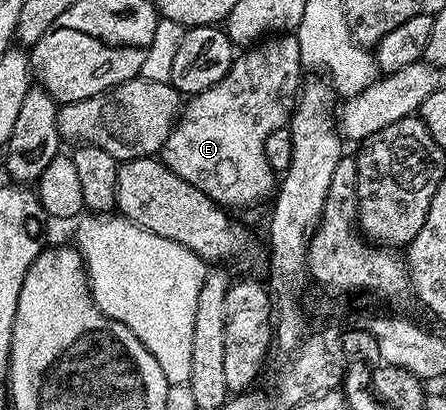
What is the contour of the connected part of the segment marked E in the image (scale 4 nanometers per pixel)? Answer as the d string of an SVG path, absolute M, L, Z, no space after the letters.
M279 33L240 50L229 73L225 73L217 85L186 100L181 118L171 130L161 152L164 166L226 209L251 207L262 195L270 196L277 187L277 173L269 161L265 161L265 141L269 133L288 126L304 75L301 45L294 34Z

